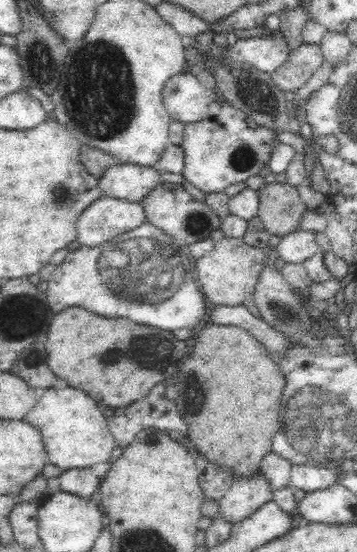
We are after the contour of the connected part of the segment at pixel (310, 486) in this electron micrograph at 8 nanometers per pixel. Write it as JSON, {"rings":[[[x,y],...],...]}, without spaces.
{"rings":[[[294,465],[290,474],[291,488],[301,489],[306,494],[324,490],[336,483],[338,471],[319,465]]]}

